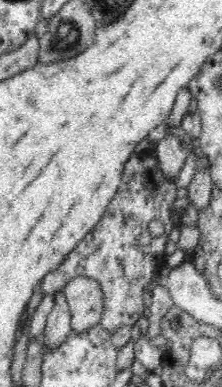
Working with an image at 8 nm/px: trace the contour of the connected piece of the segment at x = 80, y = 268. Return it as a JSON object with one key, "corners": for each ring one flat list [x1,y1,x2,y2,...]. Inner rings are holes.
{"corners":[[138,149,126,163,121,184,101,220,53,272,43,277,40,282,43,292,54,294,75,278,95,279,104,298,104,311,100,320,103,328,112,333,123,325,136,327,146,309,143,292,153,280,155,270,164,266,167,256,165,244,174,228,171,210,178,191,174,179,162,174,154,154],[156,218,165,225,165,233,159,237,151,236,149,232,149,223]]}

